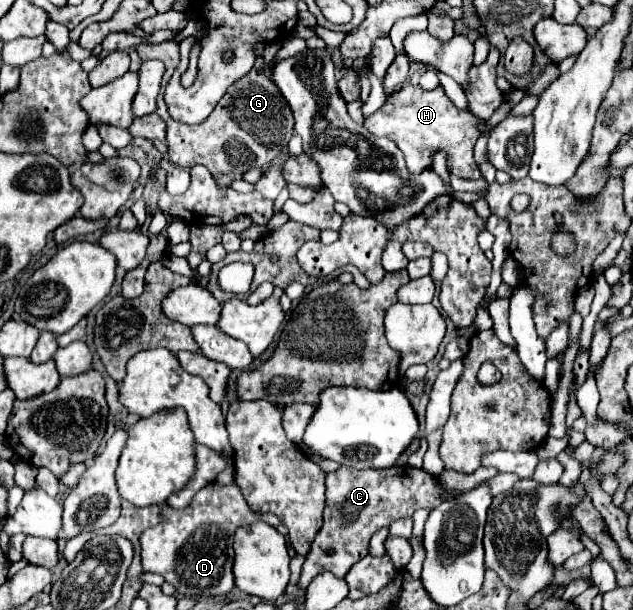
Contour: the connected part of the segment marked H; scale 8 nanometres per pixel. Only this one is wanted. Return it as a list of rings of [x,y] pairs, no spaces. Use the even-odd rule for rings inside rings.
[[[407,85],[407,89],[393,91],[383,107],[369,115],[363,123],[369,133],[391,139],[405,155],[405,163],[411,173],[423,171],[431,163],[435,149],[445,149],[453,175],[461,179],[481,179],[481,171],[473,161],[473,143],[479,137],[477,117],[469,111],[461,111],[445,95],[443,87],[425,91],[419,85]]]

